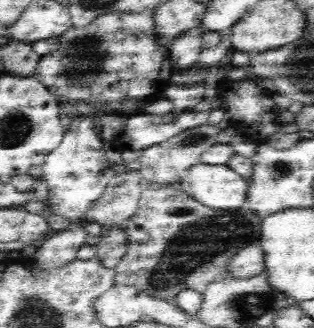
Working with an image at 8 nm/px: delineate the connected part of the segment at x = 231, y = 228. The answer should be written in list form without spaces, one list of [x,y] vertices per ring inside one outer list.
[[[144,185],[138,207],[133,217],[125,223],[127,227],[123,227],[128,235],[129,248],[115,268],[112,285],[135,287],[139,292],[170,303],[184,289],[198,291],[201,296],[204,296],[206,287],[210,283],[220,282],[229,275],[228,267],[239,250],[249,244],[259,243],[262,219],[263,217],[248,207],[215,211],[212,207],[207,207],[190,198],[177,186],[150,187]]]

